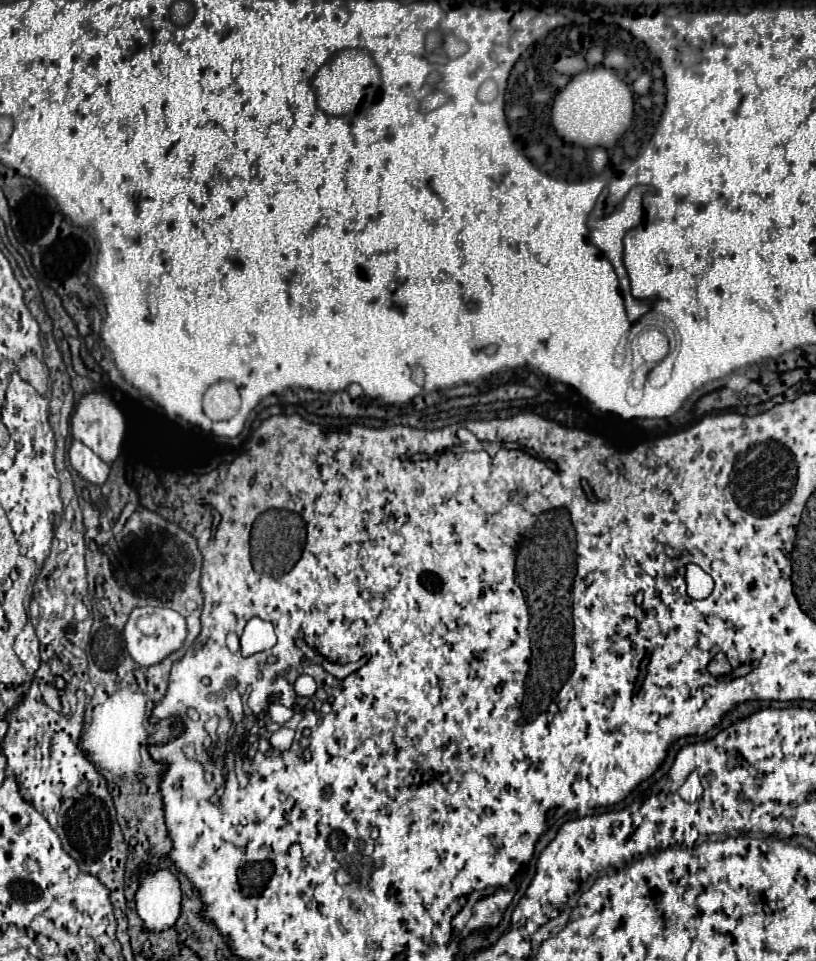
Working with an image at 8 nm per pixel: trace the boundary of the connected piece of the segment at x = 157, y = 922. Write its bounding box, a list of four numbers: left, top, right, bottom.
[136,870,182,930]

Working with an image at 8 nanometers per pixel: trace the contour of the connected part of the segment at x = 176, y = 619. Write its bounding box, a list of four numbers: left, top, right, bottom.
[124,606,186,666]

